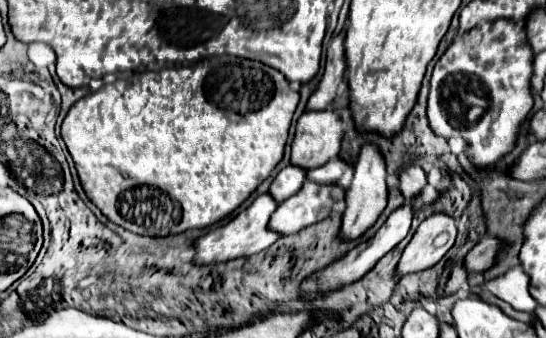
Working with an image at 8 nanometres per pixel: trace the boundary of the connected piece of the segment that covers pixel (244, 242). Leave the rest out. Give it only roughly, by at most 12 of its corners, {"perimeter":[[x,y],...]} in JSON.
{"perimeter":[[260,195],[248,209],[194,241],[194,265],[250,257],[278,235],[274,207]]}

